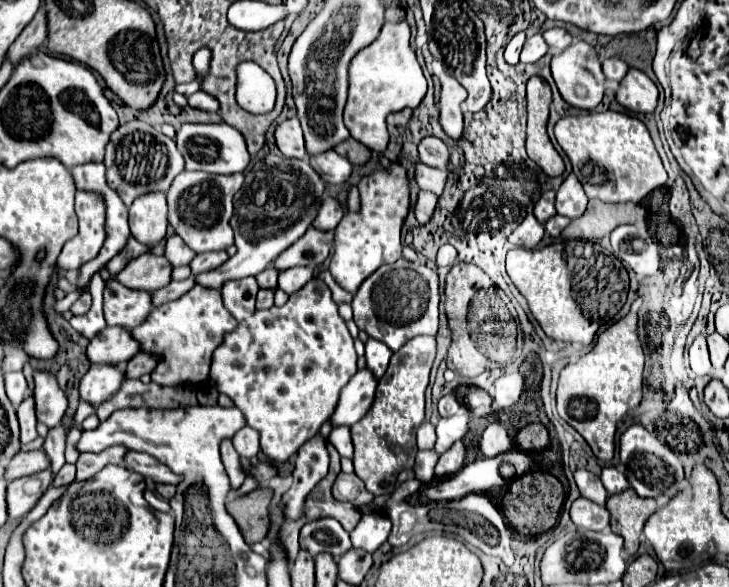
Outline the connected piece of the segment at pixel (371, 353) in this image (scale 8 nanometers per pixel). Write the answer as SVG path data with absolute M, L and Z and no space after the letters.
M369 338L369 342L365 344L359 339L354 340L354 347L358 357L363 356L365 353L365 358L367 358L367 368L373 372L373 376L379 380L385 370L387 370L387 364L389 364L389 358L391 358L391 350L381 344L379 340L373 340Z

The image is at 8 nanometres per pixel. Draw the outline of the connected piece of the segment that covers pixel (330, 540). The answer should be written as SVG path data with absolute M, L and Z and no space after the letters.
M327 516L307 522L301 528L299 544L311 556L317 556L319 552L331 552L335 558L339 558L345 550L351 548L349 534L337 520Z

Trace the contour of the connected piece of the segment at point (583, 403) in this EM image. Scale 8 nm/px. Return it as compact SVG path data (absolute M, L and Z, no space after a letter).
M631 308L627 316L599 334L599 340L589 354L561 370L557 386L557 412L585 438L593 454L603 462L613 458L617 420L641 402L643 362L645 356L637 336L637 310Z

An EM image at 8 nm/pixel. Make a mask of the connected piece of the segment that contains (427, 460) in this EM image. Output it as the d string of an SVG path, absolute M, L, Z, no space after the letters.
M427 450L427 452L419 452L421 454L421 458L419 458L419 464L421 466L417 466L417 478L415 480L423 480L423 490L425 490L425 480L431 484L431 480L433 480L433 468L435 468L435 464L437 464L437 454L433 452L433 450Z

